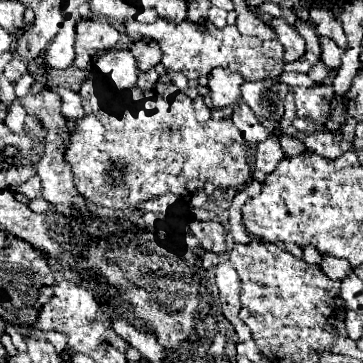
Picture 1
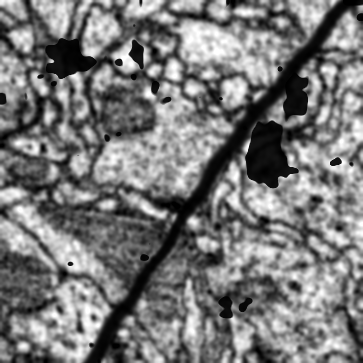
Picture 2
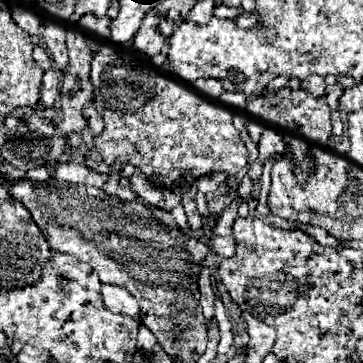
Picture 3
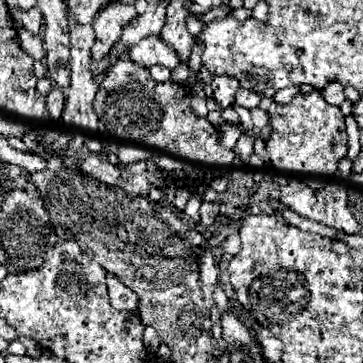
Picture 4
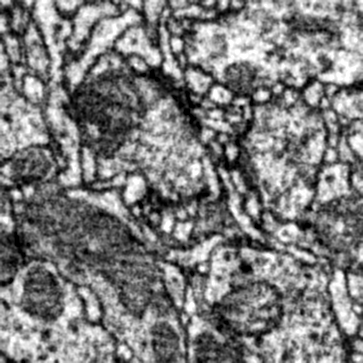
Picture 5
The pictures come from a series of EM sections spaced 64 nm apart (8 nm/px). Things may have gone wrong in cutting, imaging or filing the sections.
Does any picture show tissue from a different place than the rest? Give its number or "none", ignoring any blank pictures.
none

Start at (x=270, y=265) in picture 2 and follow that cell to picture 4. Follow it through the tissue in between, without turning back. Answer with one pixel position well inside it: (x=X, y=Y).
(x=312, y=295)

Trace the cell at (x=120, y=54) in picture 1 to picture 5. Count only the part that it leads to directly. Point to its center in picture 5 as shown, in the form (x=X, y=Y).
(x=140, y=40)

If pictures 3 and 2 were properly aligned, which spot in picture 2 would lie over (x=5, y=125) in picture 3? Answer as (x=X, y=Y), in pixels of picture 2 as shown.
(x=11, y=147)

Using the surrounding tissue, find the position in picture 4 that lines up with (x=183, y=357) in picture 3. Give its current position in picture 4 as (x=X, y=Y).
(x=186, y=360)

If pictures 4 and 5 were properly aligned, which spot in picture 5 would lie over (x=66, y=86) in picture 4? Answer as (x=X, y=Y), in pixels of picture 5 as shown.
(x=44, y=81)

